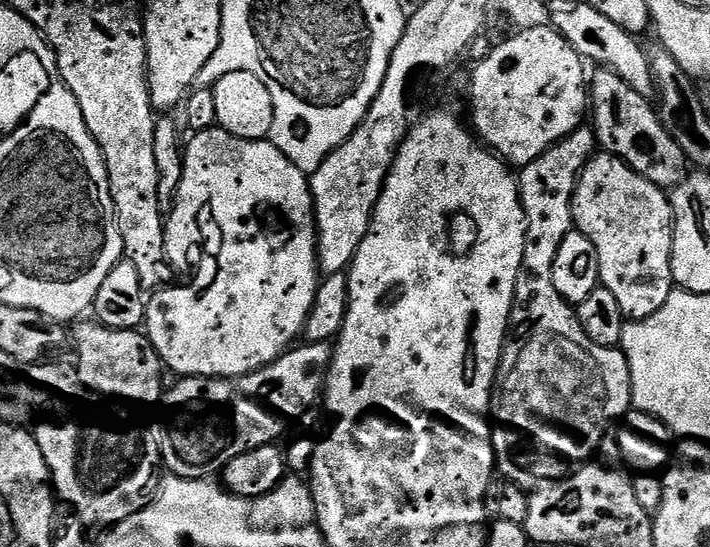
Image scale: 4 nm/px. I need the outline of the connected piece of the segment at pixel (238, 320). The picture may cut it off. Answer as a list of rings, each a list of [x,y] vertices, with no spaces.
[[[213,126],[195,133],[184,148],[184,173],[172,211],[167,213],[164,225],[164,245],[168,263],[177,273],[180,272],[188,281],[185,284],[165,286],[151,293],[148,300],[148,318],[146,335],[154,350],[169,373],[177,372],[177,377],[210,376],[213,378],[235,378],[248,376],[272,364],[284,355],[301,339],[308,315],[316,304],[316,291],[322,283],[320,262],[316,258],[316,201],[312,198],[312,185],[309,173],[298,170],[282,150],[278,150],[268,140],[243,140],[234,138],[224,128]]]

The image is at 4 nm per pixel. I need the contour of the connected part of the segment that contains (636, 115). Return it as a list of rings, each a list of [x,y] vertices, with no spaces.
[[[604,66],[597,72],[590,80],[590,120],[599,147],[627,162],[651,184],[665,190],[675,188],[686,175],[686,161],[653,101],[651,104],[645,93],[634,90],[612,69]]]

